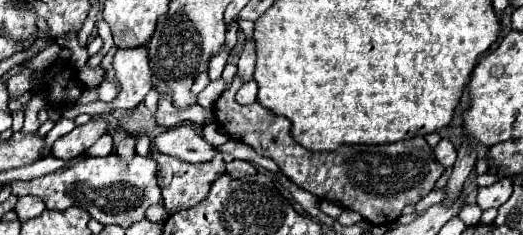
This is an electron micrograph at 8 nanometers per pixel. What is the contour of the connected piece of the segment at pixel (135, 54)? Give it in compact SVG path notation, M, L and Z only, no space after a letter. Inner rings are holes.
M130 48L130 50L118 50L114 56L114 70L116 78L120 82L120 94L114 102L90 102L90 104L78 104L62 110L62 116L76 118L78 114L86 112L90 116L106 114L116 108L130 110L136 108L146 92L152 88L152 72L148 64L148 50L146 48Z

